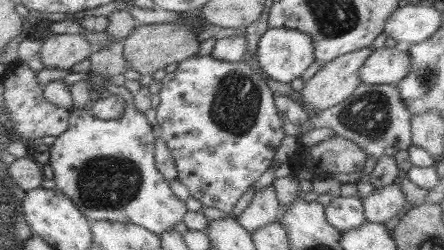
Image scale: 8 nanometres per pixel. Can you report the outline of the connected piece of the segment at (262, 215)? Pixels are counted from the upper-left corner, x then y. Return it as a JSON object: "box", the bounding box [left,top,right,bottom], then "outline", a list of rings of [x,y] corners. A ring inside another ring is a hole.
{"box":[237,184,281,234],"outline":[[[273,184],[255,192],[249,206],[237,217],[239,224],[252,234],[261,227],[279,222],[281,218],[281,202]]]}

